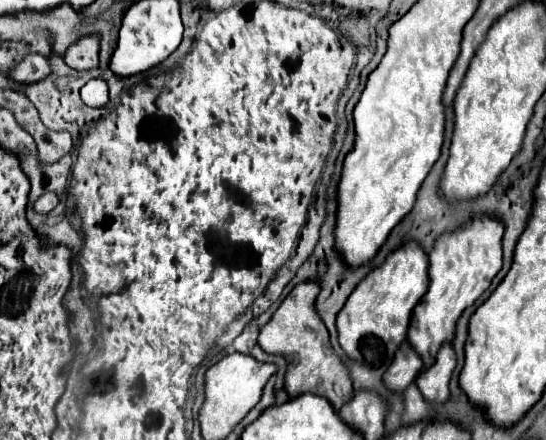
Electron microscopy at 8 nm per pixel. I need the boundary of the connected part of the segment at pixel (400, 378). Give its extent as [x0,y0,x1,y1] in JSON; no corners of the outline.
[383,343,421,391]

